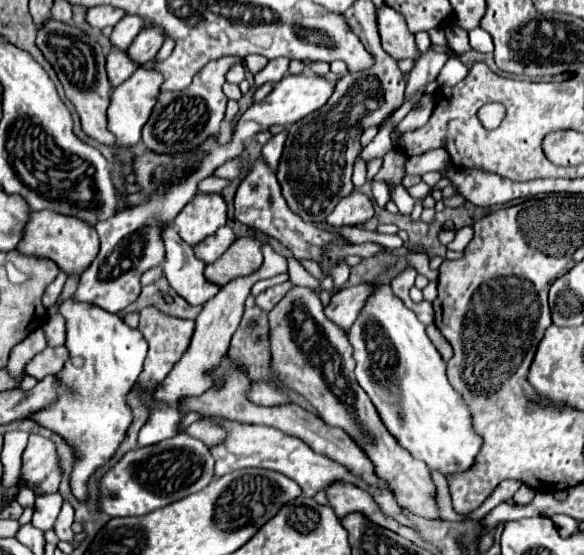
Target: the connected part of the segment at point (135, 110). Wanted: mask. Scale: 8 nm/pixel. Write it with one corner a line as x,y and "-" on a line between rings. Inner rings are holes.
138,68
126,82
122,82
118,88
112,90
110,106
106,112
108,114
108,130
116,136
116,146
120,150
128,150
140,142
140,128
146,124
146,120
156,104
160,84
162,84
162,74
158,74
154,70

